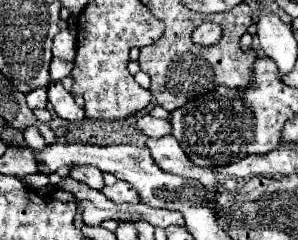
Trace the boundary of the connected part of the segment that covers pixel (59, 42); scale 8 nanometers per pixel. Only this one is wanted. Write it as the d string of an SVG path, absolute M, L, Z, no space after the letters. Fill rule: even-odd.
M68 29L60 31L54 39L54 45L52 45L52 55L54 57L60 57L62 61L68 61L72 63L74 61L74 55L76 55L76 39L70 35Z

